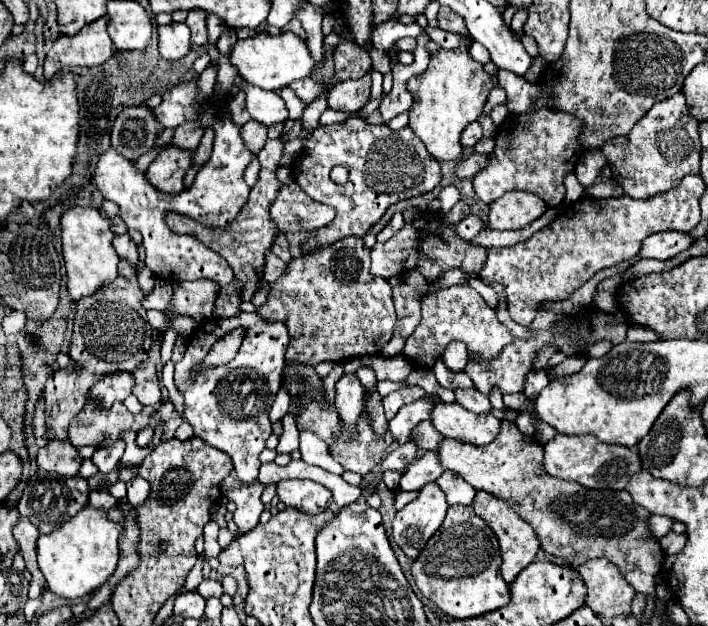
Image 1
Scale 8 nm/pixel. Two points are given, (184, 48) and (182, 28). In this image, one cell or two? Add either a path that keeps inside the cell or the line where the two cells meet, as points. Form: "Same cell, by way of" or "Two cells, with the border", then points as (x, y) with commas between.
Same cell, by way of (183, 38)

